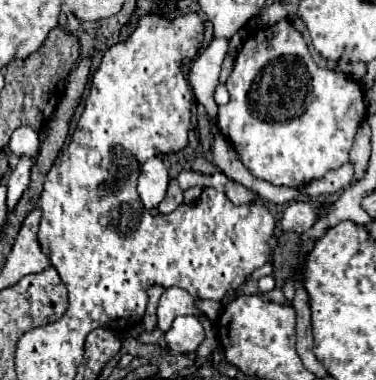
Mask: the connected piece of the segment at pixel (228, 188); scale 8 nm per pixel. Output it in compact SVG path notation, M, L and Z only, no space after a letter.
M221 178L221 180L223 180L223 190L225 190L225 194L229 196L229 200L231 200L233 204L249 204L249 202L253 202L251 192L249 192L243 184L237 184L237 182L227 180L227 178Z

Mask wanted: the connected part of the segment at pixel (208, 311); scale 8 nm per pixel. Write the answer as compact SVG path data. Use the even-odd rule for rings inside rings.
M196 299L195 304L211 321L216 321L223 310L221 302L214 300Z

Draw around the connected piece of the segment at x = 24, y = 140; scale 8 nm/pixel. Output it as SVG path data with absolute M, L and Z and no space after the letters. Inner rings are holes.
M21 126L21 128L17 128L13 132L11 142L9 142L9 148L19 158L23 158L23 156L35 158L37 152L39 152L39 136L29 126Z

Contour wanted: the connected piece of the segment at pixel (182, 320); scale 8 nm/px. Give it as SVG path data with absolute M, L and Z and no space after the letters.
M179 316L173 322L171 330L165 334L167 346L173 352L181 352L181 354L195 352L203 342L203 338L205 338L203 326L195 316Z

